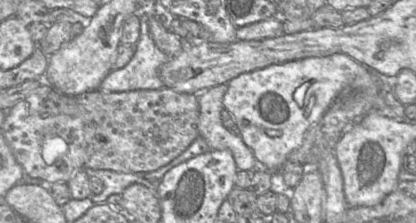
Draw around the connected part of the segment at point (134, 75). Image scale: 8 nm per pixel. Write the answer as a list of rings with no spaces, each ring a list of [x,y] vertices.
[[[149,16],[140,17],[140,37],[130,62],[120,69],[113,69],[101,82],[98,89],[104,92],[123,92],[132,90],[155,90],[164,87],[160,68],[170,59],[154,43],[149,30]]]

